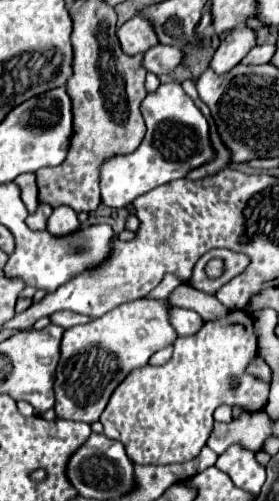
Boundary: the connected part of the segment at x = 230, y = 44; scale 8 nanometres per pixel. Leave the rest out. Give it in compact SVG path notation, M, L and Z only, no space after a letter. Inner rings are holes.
M242 28L242 30L232 30L218 46L210 60L210 70L216 74L230 72L256 44L256 34L252 28Z

